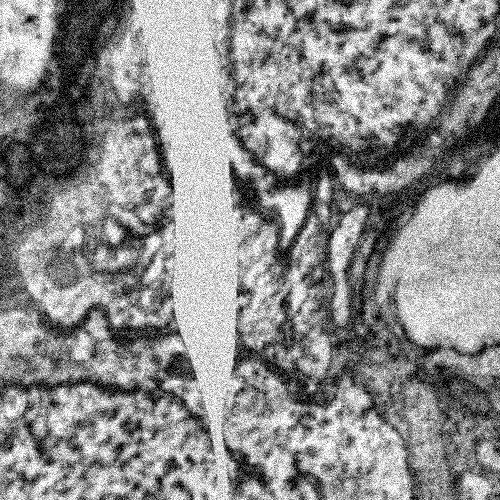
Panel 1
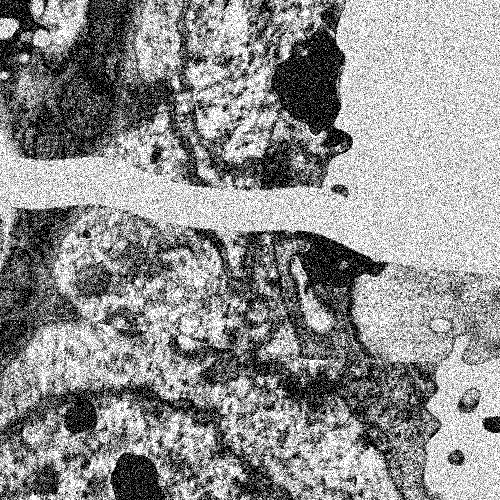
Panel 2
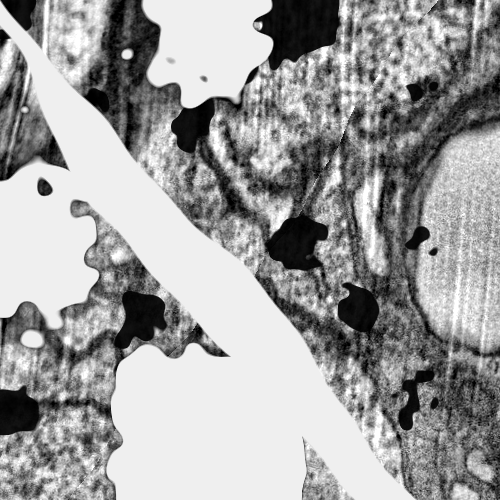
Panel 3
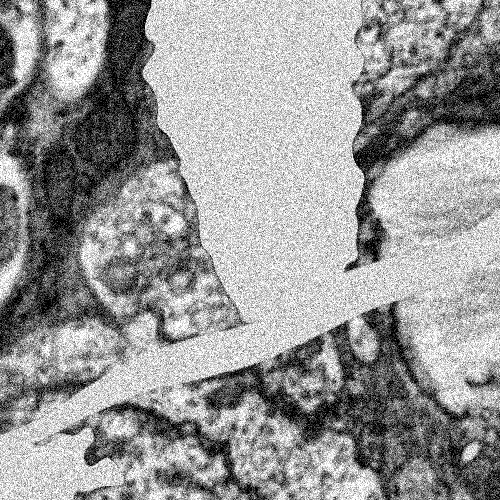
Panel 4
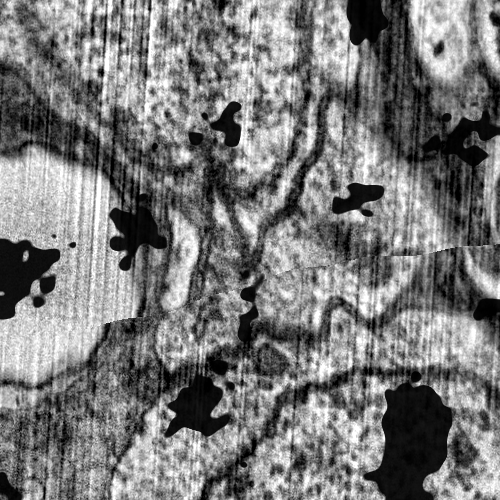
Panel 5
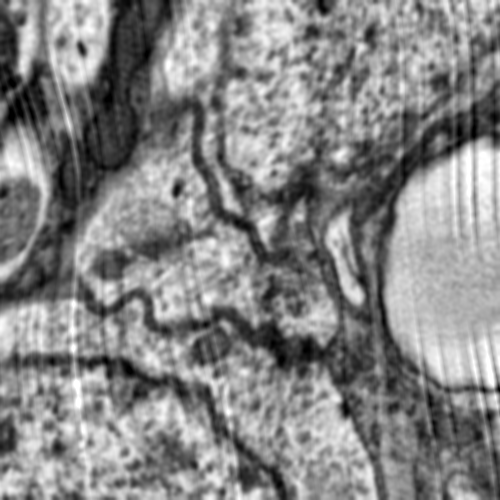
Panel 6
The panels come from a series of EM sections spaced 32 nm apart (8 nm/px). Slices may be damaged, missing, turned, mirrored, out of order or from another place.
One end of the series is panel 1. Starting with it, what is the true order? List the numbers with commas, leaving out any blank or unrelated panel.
1, 3, 5, 6, 2, 4

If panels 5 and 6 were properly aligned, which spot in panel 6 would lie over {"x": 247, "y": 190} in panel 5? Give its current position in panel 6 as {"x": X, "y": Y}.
{"x": 268, "y": 191}

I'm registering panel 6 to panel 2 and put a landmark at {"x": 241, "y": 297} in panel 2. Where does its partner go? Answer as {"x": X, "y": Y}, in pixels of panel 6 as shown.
{"x": 275, "y": 269}

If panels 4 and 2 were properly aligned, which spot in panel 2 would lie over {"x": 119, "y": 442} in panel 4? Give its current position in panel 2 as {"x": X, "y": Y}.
{"x": 119, "y": 433}

